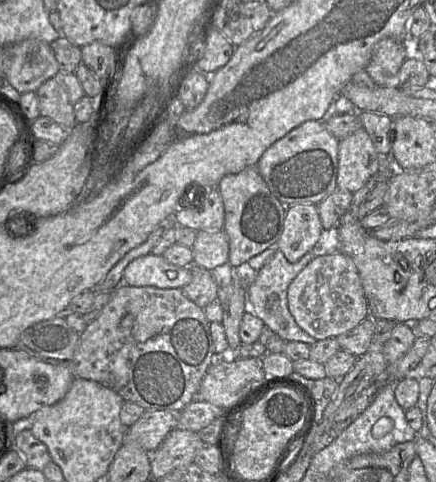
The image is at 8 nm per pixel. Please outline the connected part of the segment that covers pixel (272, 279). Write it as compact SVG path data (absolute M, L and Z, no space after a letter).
M276 248L274 255L259 271L257 271L255 280L247 287L246 312L261 319L265 326L269 327L285 342L296 341L308 345L313 345L316 342L313 337L298 326L289 311L287 300L290 284L313 259L313 253L308 252L296 263L290 263L285 258L284 254Z

